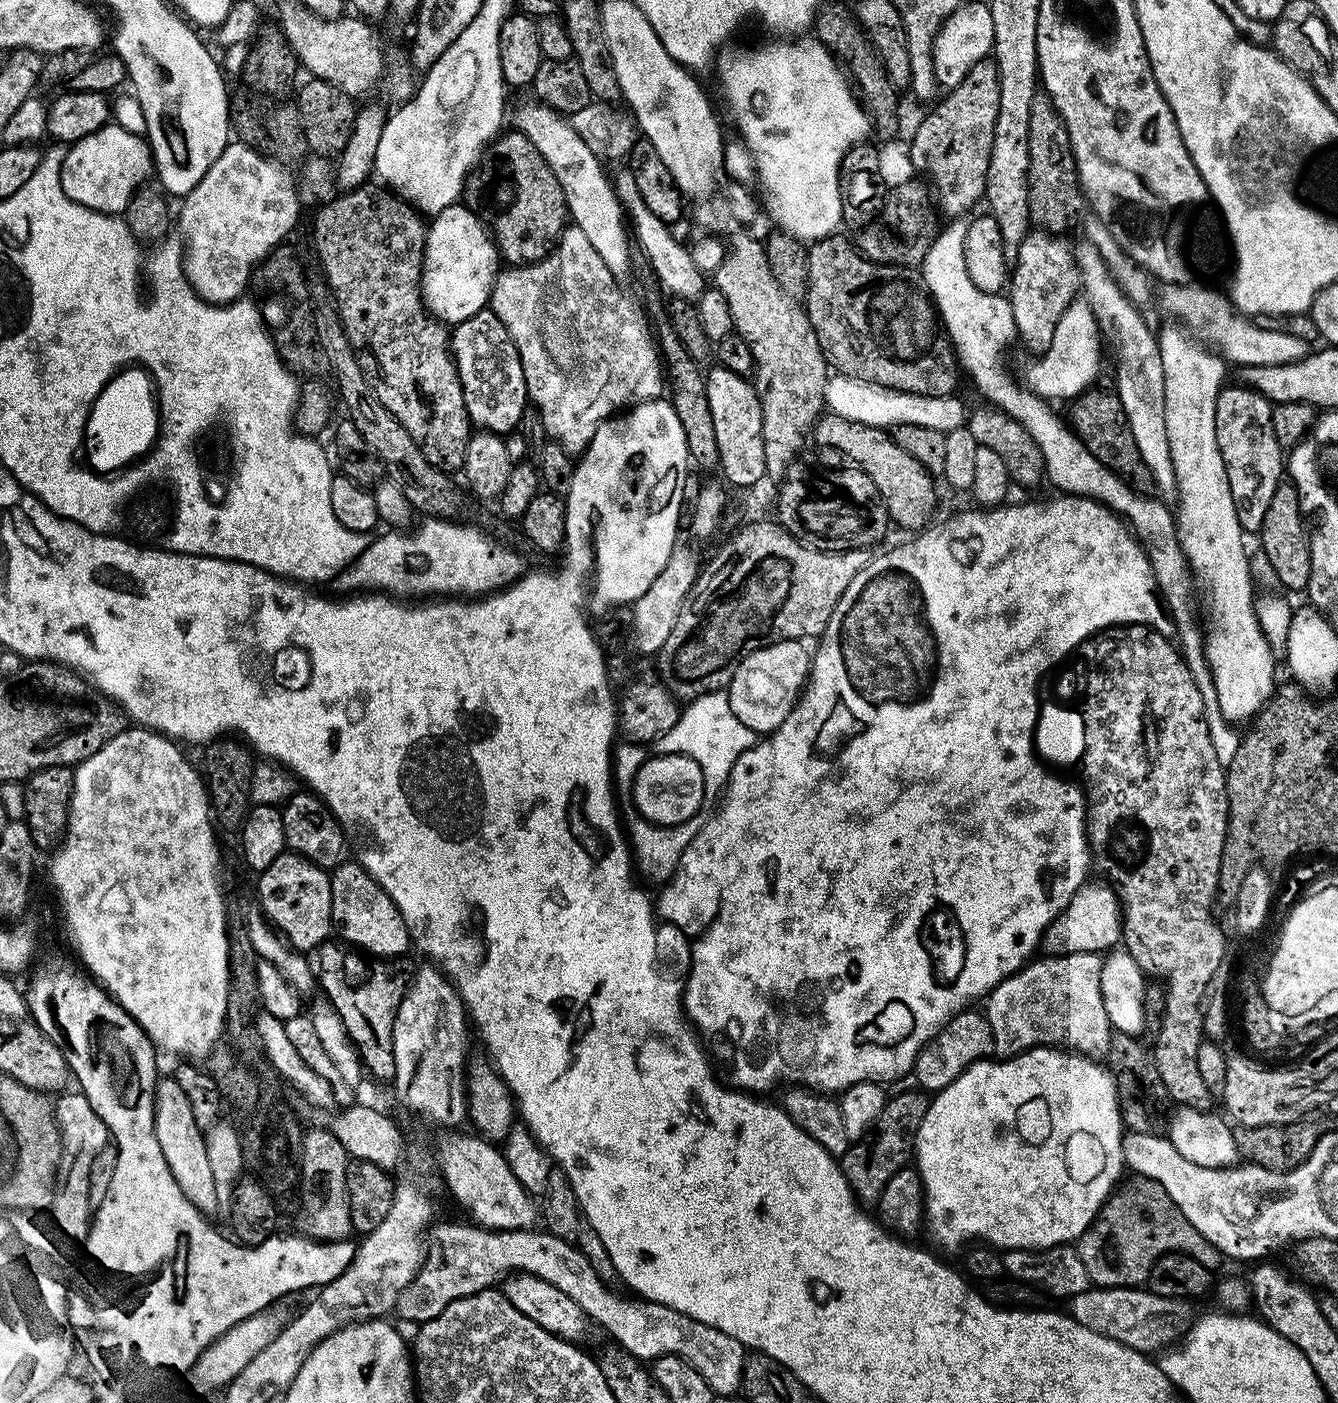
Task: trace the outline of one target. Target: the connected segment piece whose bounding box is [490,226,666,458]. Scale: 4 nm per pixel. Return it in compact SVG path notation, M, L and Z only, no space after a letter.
M568 226L545 260L505 267L492 287L490 311L506 326L518 350L529 401L541 416L547 435L573 458L587 450L603 420L612 419L621 410L657 399L666 386L649 321L641 305L636 305L620 289L620 283L602 260L602 254L594 250L590 238L586 238L580 228Z

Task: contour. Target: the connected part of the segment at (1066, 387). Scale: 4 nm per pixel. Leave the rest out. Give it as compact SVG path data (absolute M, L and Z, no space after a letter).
M1084 298L1073 300L1054 330L1054 342L1033 359L1036 361L1028 372L1027 387L1048 402L1053 399L1068 402L1093 387L1100 372L1100 340L1102 333L1087 301Z

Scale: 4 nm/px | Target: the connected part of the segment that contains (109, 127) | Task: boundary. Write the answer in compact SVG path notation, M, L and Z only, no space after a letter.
M109 122L102 130L82 138L77 144L68 148L66 158L60 167L60 185L66 198L90 210L105 214L123 214L132 196L135 195L136 189L144 182L142 180L147 176L151 177L153 172L152 152L147 139L122 130L115 122Z

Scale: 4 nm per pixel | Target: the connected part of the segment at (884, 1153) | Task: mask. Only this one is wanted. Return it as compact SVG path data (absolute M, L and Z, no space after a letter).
M915 1091L900 1092L893 1100L891 1097L885 1103L884 1117L879 1121L878 1127L848 1145L842 1158L842 1171L848 1179L848 1185L852 1187L852 1195L861 1205L875 1205L886 1190L886 1182L890 1182L897 1170L905 1167L904 1151L913 1147L914 1137L930 1103L923 1091Z

